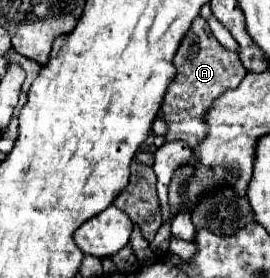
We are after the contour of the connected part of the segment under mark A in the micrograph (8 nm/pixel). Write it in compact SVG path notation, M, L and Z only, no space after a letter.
M198 16L192 22L192 28L182 38L180 48L174 54L174 66L176 66L176 78L170 82L170 86L164 94L164 102L160 104L160 118L168 126L168 130L164 134L164 142L182 140L190 148L194 148L204 140L204 134L208 130L208 126L204 122L206 110L212 106L212 102L220 94L224 94L226 90L234 90L246 76L246 70L240 64L238 54L224 48L212 36L210 26L202 16Z

